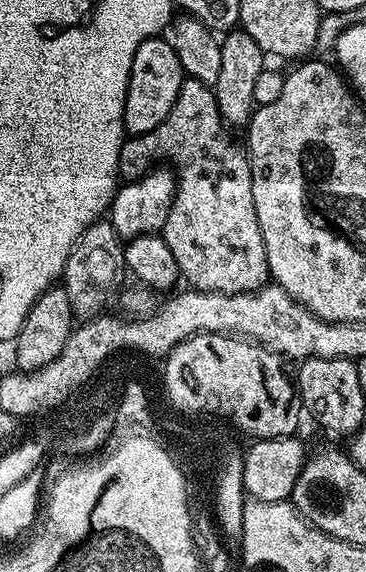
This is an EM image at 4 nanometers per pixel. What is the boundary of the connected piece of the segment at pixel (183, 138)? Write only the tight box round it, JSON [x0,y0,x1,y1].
[119,79,268,292]

